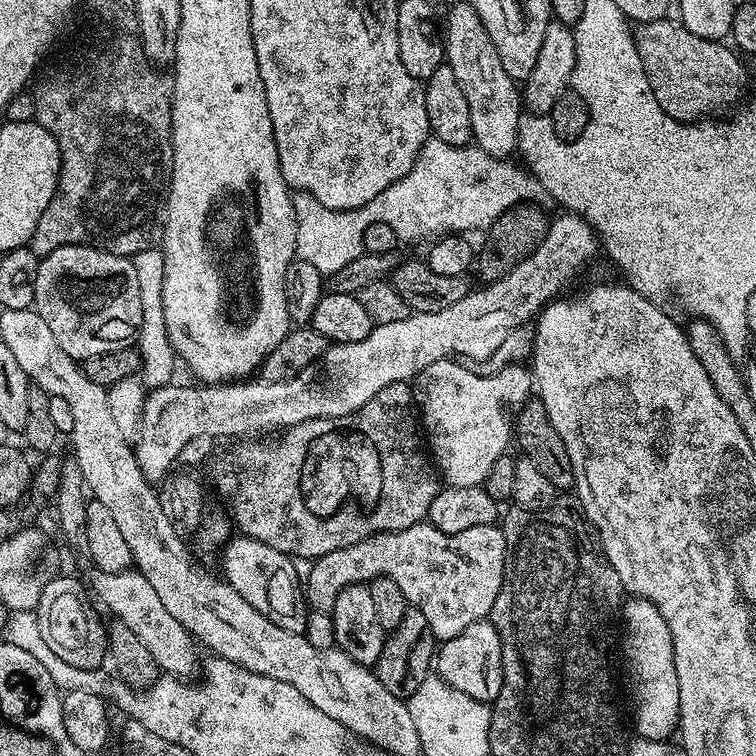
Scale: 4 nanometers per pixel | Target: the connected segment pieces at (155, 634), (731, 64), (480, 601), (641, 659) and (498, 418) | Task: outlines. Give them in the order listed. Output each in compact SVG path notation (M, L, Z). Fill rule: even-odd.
M129 570L127 572L102 572L93 571L92 588L96 591L96 596L109 608L115 619L126 622L138 638L142 638L142 643L146 650L150 650L150 655L154 657L154 662L160 667L161 673L167 674L172 678L188 678L191 672L196 668L196 648L197 641L162 606L161 600L158 599L158 593L154 591L154 586L146 582L146 578L141 572Z
M672 18L646 22L635 30L634 43L638 58L642 58L645 81L667 116L700 122L715 117L715 112L727 113L741 103L748 76L741 57L727 43L698 38Z
M421 522L398 532L379 532L374 536L351 544L338 550L330 550L330 554L322 554L311 561L312 569L308 572L308 581L302 584L304 599L311 611L329 612L335 599L346 586L363 584L377 580L379 576L390 578L400 587L404 599L411 607L426 614L429 633L443 642L462 634L466 626L485 619L491 613L494 602L504 585L504 563L506 562L506 538L503 527L496 524L470 526L470 530L462 530L458 534L442 534L434 525Z
M628 598L622 604L622 621L628 627L628 633L624 636L624 656L628 659L628 692L632 695L632 724L636 727L635 735L642 740L662 740L667 741L668 735L675 733L680 726L680 711L678 710L678 670L674 670L674 648L672 635L670 634L670 626L666 626L666 618L662 618L662 614L656 606L648 600L639 598Z
M445 358L421 370L414 378L414 404L423 431L428 431L426 444L443 483L454 488L479 488L490 474L490 466L509 451L514 436L510 412L508 416L504 408L519 409L533 395L534 381L531 371L519 363L488 376L479 376L462 365Z

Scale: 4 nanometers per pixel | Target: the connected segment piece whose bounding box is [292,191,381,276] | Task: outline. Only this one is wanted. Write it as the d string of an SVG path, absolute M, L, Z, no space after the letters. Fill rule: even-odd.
M308 192L293 193L292 205L295 210L295 244L297 259L309 262L317 267L323 276L332 275L356 260L364 251L366 229L372 225L380 225L380 221L372 220L372 208L367 204L354 210L334 211L324 207Z

